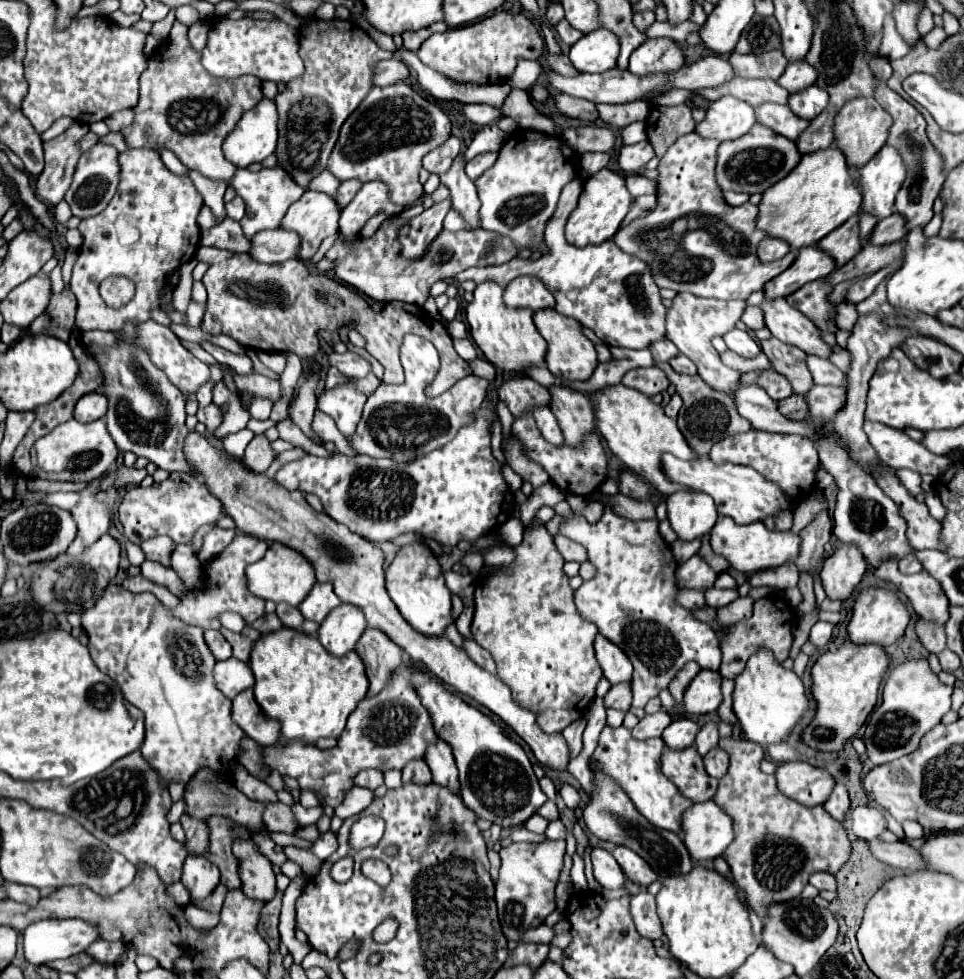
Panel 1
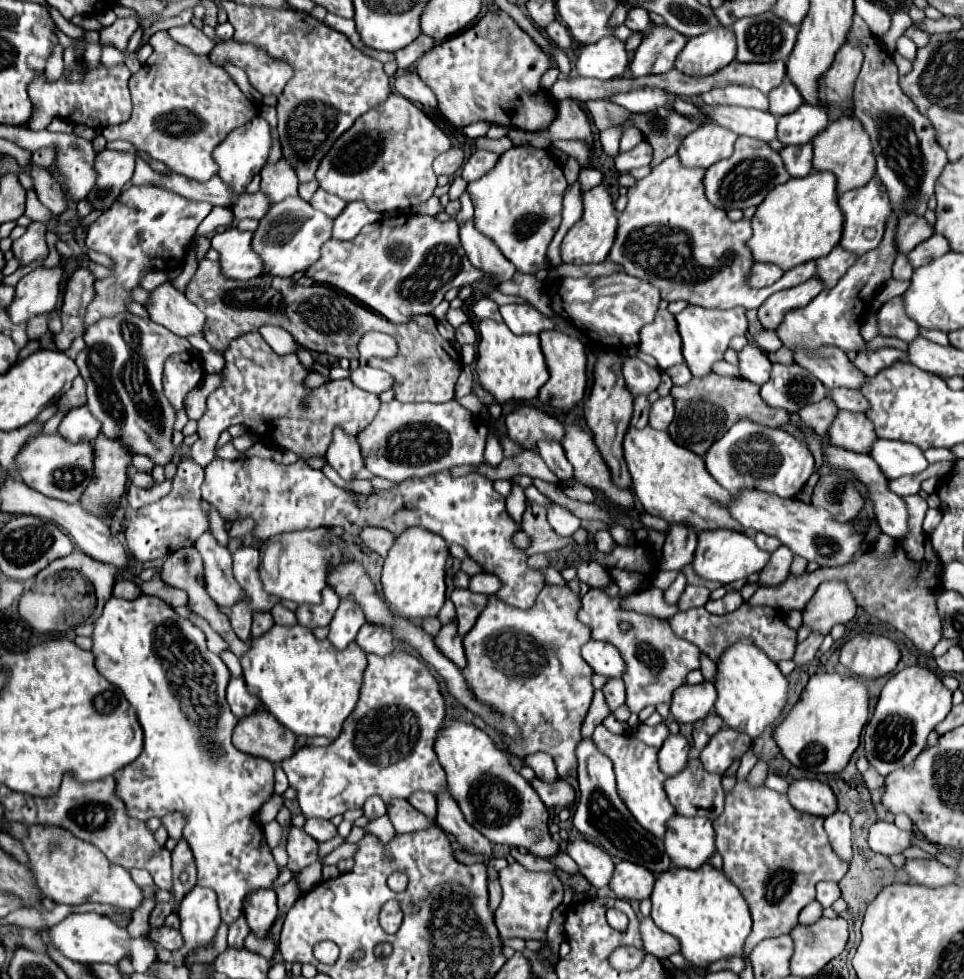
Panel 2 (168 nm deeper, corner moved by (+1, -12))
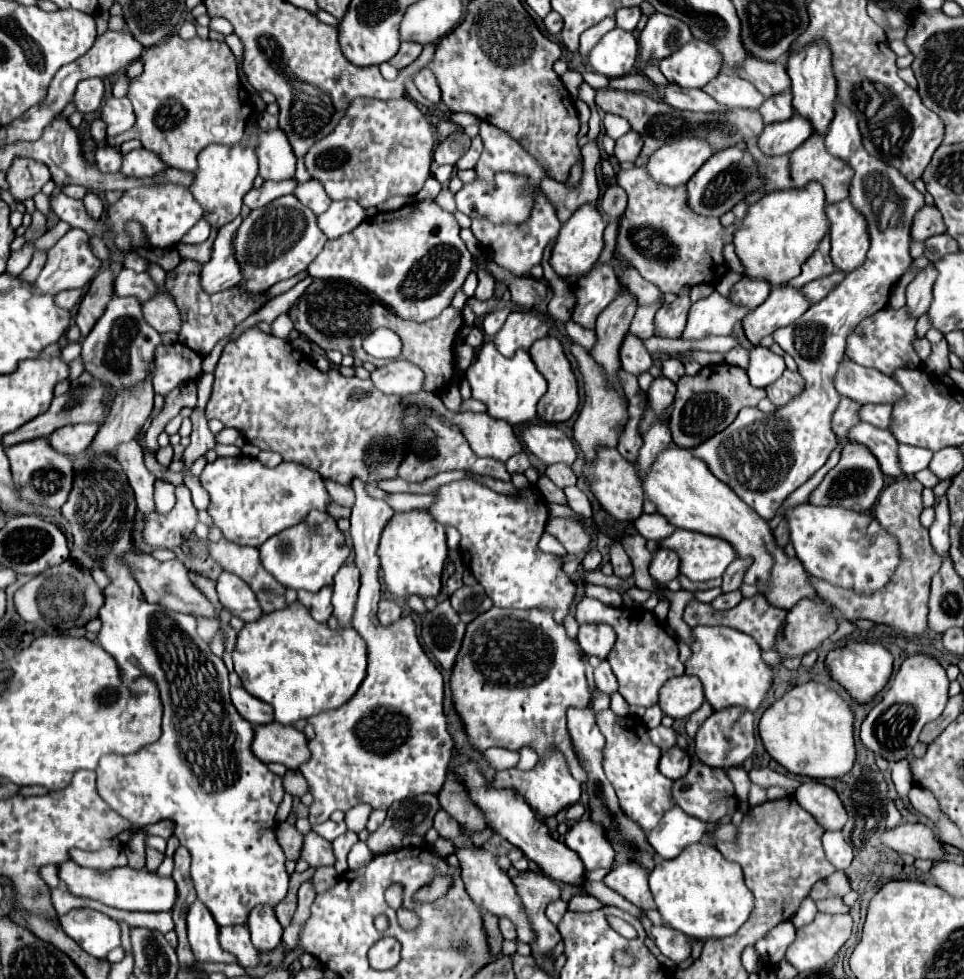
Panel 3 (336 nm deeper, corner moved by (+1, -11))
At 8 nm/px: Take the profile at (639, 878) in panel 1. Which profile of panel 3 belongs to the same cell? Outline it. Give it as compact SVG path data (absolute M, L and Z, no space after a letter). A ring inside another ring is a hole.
M625 863L609 871L609 875L603 879L603 883L623 895L633 905L641 907L643 911L655 909L653 895L647 885L647 873L637 863Z

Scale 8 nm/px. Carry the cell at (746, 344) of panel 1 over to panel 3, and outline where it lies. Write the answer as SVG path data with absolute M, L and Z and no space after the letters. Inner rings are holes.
M753 347L751 349L751 365L747 369L751 377L751 385L767 387L777 381L785 371L785 363L781 355L775 355L767 347Z

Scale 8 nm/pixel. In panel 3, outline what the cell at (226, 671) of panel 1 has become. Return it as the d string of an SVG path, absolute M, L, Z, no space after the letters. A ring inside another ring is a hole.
M233 687L231 689L231 701L235 709L253 725L267 725L273 723L273 707L269 703L249 695L243 687Z

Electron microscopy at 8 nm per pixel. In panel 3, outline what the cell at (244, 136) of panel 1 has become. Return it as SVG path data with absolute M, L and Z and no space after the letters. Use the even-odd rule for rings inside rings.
M259 127L251 129L251 143L247 149L239 145L209 145L197 157L197 169L193 171L193 183L189 191L193 193L195 201L203 207L203 219L213 227L221 229L225 223L233 221L241 213L243 197L253 187L253 179L257 177L257 157L255 157L255 141L257 141Z

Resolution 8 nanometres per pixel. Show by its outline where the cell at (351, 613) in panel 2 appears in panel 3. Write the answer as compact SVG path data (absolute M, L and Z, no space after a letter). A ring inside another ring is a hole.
M345 563L337 571L333 585L333 607L341 625L351 625L357 591L359 591L359 569L355 563Z

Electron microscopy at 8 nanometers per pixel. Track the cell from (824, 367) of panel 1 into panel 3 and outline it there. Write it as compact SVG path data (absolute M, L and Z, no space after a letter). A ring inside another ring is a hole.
M863 405L861 407L861 419L865 423L871 423L879 429L889 429L891 425L891 405Z

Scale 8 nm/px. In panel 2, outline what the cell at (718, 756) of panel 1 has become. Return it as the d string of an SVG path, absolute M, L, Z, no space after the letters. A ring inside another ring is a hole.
M723 728L723 732L717 732L713 740L709 740L707 748L701 750L701 762L707 772L723 776L727 768L731 766L733 758L741 758L743 752L751 748L751 740L747 736L741 736L741 732L733 732L733 728Z

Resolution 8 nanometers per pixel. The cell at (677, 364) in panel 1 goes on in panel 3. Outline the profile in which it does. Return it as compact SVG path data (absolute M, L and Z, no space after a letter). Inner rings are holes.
M669 357L669 359L665 359L663 361L663 375L665 377L669 377L669 379L673 379L675 383L677 383L677 379L681 379L683 375L685 375L685 369L683 369L683 363L681 361L677 361L677 359L673 359L673 357Z

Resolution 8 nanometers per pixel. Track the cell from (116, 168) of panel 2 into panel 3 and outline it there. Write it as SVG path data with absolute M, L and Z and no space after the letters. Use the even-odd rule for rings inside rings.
M137 149L137 151L129 151L127 155L123 155L121 173L129 177L139 177L139 179L153 177L165 169L169 169L169 165L165 165L165 161L159 155L155 155L153 151Z

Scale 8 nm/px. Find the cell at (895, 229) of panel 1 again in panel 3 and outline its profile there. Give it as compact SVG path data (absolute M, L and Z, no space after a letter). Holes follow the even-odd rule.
M925 205L921 211L917 211L911 227L913 241L925 241L933 235L941 235L945 231L945 223L941 217L941 211L935 205Z

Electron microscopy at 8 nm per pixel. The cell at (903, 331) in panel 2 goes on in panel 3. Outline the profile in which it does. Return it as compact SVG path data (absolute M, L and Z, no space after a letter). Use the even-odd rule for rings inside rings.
M933 263L923 267L917 277L907 287L907 309L913 317L921 317L933 299L933 283L937 279L937 269Z

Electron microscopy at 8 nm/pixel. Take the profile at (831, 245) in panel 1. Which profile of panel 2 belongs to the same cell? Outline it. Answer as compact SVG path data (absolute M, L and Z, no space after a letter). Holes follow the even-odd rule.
M837 244L829 256L815 260L817 264L817 276L819 280L823 280L825 288L831 288L833 284L837 284L837 280L857 262L857 254L845 250L841 244Z

